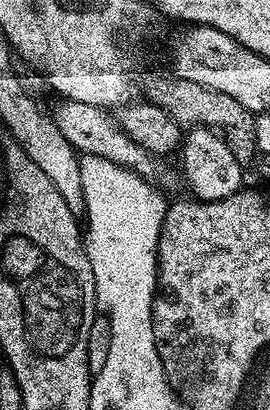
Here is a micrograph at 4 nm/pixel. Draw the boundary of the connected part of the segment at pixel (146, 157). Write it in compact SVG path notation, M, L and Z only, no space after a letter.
M63 99L61 103L62 105L55 112L52 112L52 119L58 125L60 134L64 134L64 138L68 138L68 142L79 153L108 158L112 162L132 170L140 178L156 182L159 189L167 190L166 188L173 186L173 170L165 168L162 165L165 163L159 157L153 156L148 150L144 150L144 146L132 142L132 138L128 138L128 134L107 109L97 108L75 100Z

